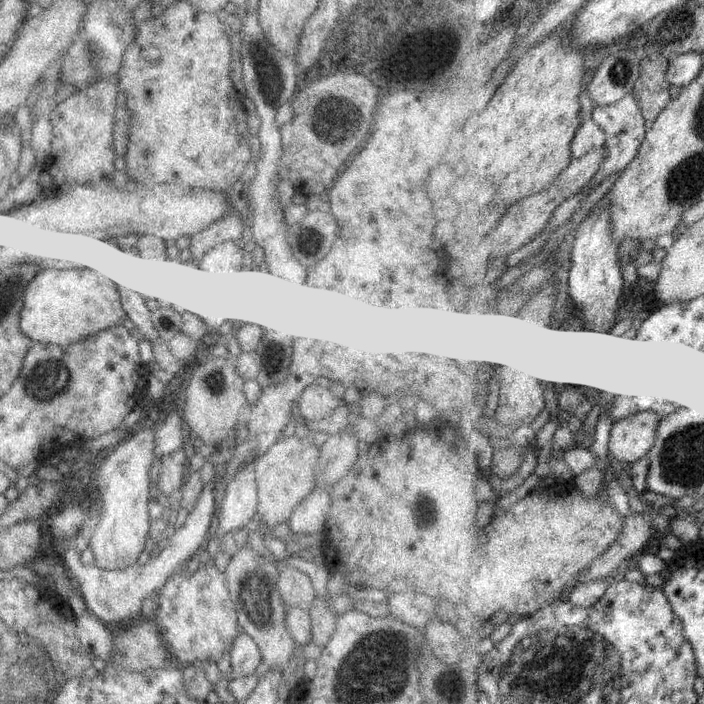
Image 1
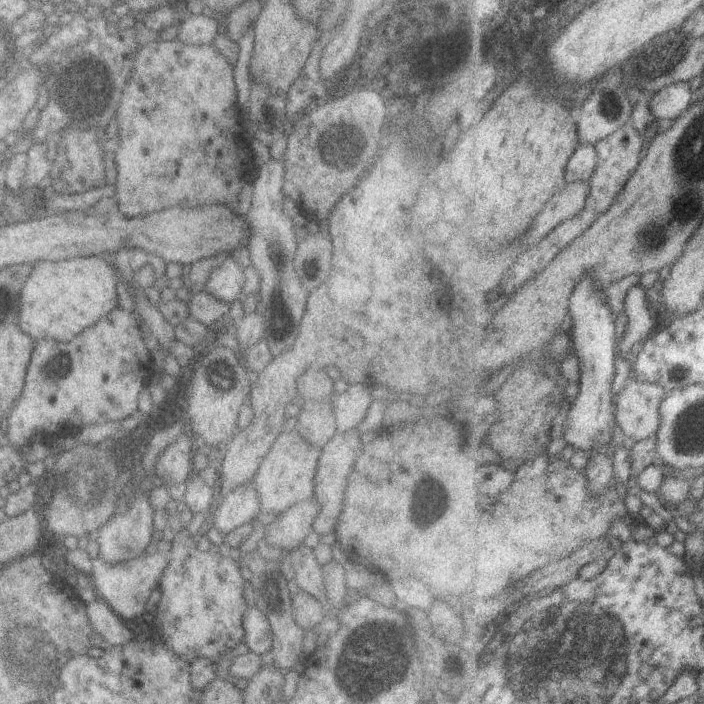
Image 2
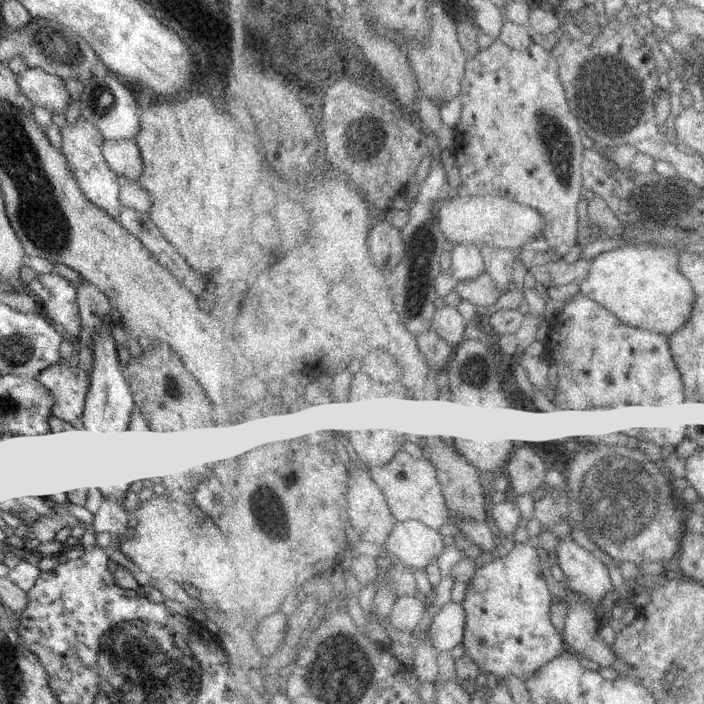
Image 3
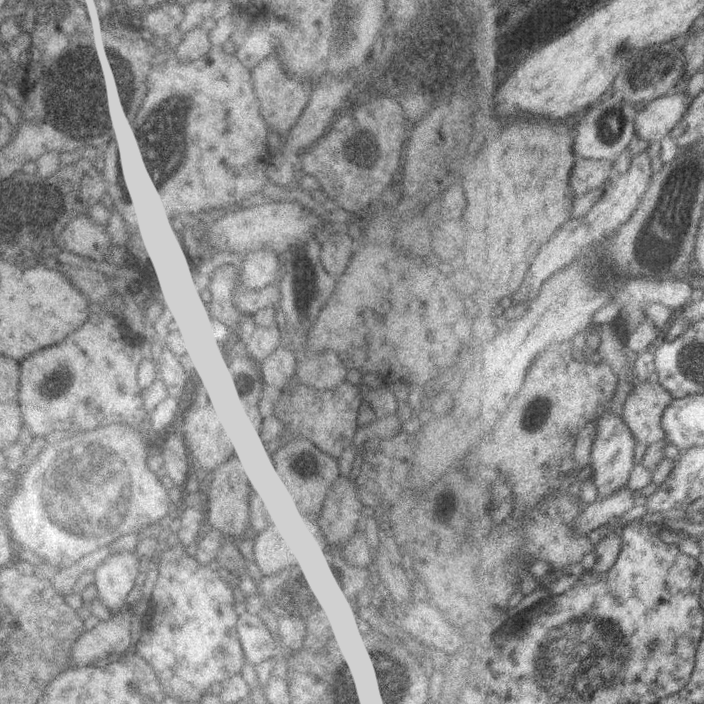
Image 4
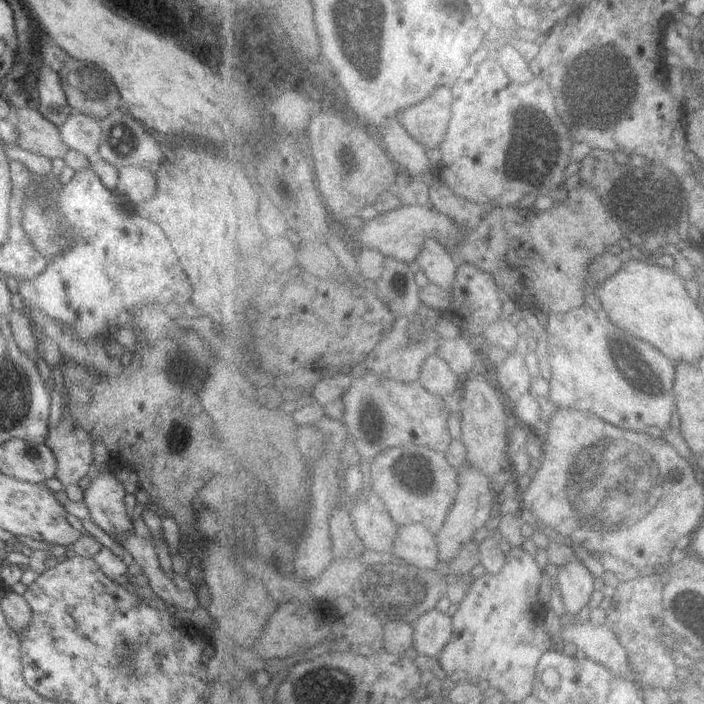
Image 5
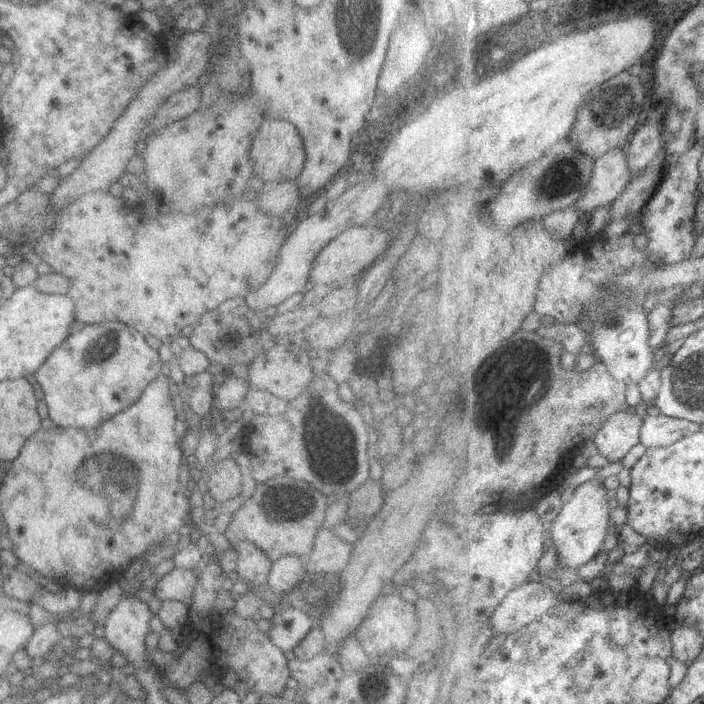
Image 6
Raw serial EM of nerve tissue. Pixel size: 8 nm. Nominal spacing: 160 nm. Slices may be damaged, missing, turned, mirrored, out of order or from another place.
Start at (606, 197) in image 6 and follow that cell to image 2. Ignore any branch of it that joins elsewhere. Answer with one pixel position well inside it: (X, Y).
(671, 104)

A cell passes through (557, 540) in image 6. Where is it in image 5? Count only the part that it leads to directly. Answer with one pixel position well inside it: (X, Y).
(103, 497)

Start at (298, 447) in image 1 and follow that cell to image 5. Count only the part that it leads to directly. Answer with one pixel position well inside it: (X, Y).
(417, 484)

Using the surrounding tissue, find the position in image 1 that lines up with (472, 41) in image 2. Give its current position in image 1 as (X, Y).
(473, 38)

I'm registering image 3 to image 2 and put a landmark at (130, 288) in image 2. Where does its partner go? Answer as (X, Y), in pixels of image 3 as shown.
(569, 275)

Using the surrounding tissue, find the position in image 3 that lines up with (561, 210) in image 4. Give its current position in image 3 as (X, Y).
(151, 201)

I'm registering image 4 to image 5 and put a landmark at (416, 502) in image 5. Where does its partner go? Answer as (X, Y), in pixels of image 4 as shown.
(304, 503)

